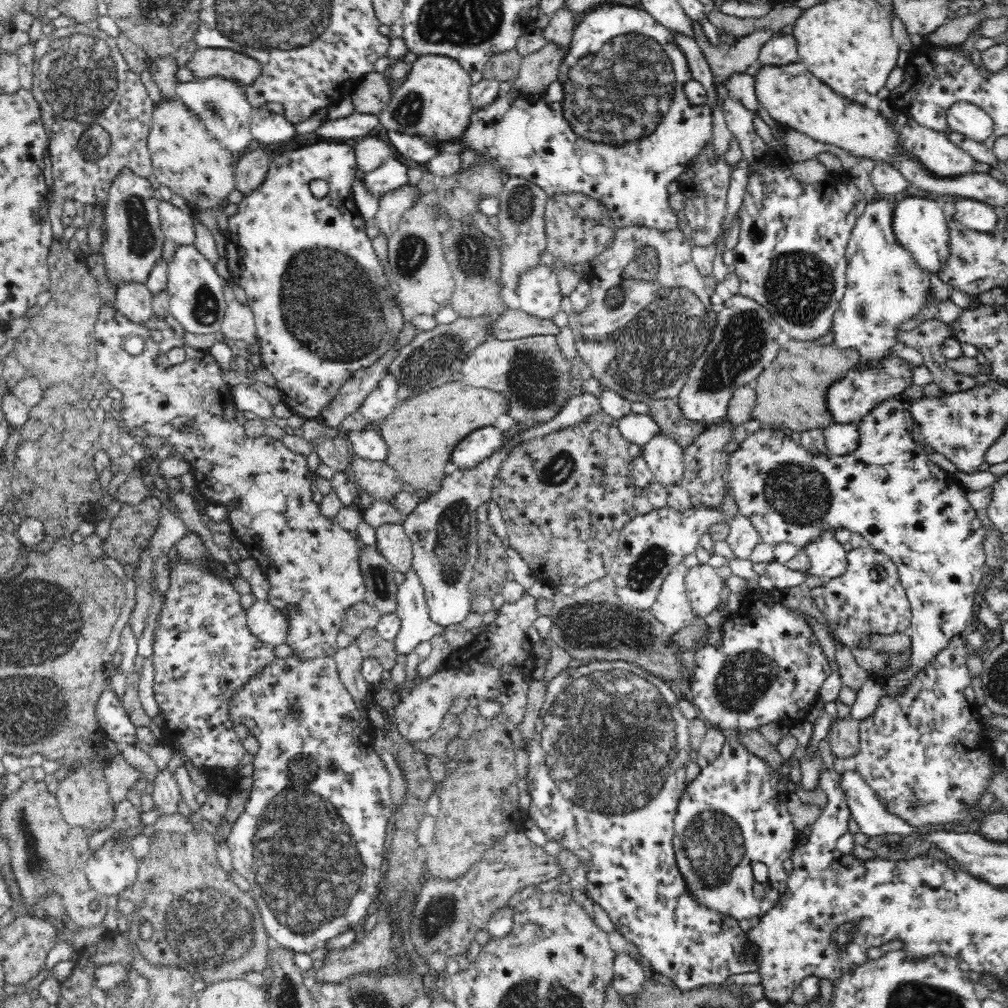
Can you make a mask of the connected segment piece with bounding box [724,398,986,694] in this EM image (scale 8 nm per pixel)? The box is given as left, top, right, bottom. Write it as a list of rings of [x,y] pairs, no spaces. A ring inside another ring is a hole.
[[[890,398],[878,404],[873,410],[870,410],[870,412],[857,423],[858,432],[860,433],[858,446],[854,449],[854,452],[846,456],[810,452],[808,448],[804,448],[804,446],[798,444],[798,442],[777,428],[762,427],[752,434],[749,434],[746,439],[738,445],[737,449],[729,452],[728,460],[726,460],[726,476],[724,476],[724,479],[726,479],[726,494],[734,497],[739,514],[750,519],[752,526],[758,531],[761,542],[769,546],[776,547],[781,543],[790,543],[797,547],[798,550],[804,550],[806,546],[814,544],[814,542],[822,536],[821,534],[824,534],[826,531],[844,528],[851,533],[857,532],[865,541],[870,543],[870,547],[874,547],[876,551],[890,557],[890,560],[892,560],[894,565],[896,565],[896,569],[898,569],[900,584],[902,588],[904,588],[906,597],[908,597],[911,604],[911,625],[904,633],[910,637],[912,654],[911,663],[907,666],[907,669],[901,673],[892,675],[883,686],[883,690],[888,694],[902,692],[902,690],[908,686],[910,678],[914,678],[920,668],[924,668],[942,648],[946,648],[946,644],[950,642],[950,638],[956,636],[956,634],[960,634],[970,620],[976,620],[974,613],[974,594],[977,589],[980,589],[980,586],[986,584],[986,579],[980,571],[982,570],[984,560],[986,560],[986,556],[982,553],[984,552],[983,542],[986,529],[982,528],[980,520],[976,518],[977,510],[974,509],[974,507],[970,505],[970,501],[966,499],[966,490],[960,485],[960,482],[956,481],[954,473],[944,471],[929,461],[928,452],[924,451],[920,444],[916,442],[916,434],[908,429],[909,421],[904,414],[905,407],[906,403],[901,403],[894,398]]]

